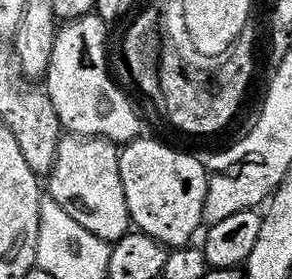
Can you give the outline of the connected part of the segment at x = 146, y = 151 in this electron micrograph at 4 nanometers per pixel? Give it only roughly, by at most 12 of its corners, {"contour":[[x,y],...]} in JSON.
{"contour":[[139,136],[118,163],[130,221],[167,248],[203,225],[208,166]]}

